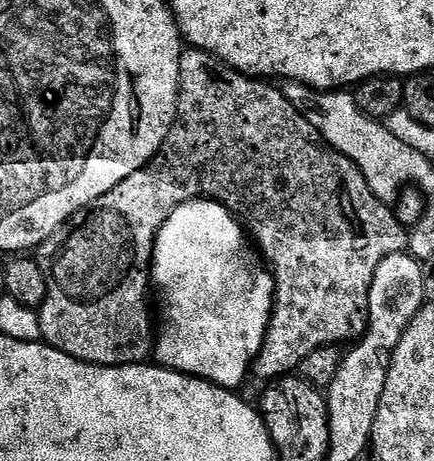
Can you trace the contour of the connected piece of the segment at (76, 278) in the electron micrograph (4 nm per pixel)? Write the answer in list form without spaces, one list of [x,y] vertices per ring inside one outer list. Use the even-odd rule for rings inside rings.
[[[202,50],[184,51],[183,57],[179,59],[179,108],[175,111],[175,124],[165,138],[165,142],[159,147],[159,153],[152,158],[151,163],[134,172],[129,178],[125,178],[125,182],[118,184],[105,197],[106,203],[102,206],[92,206],[74,217],[73,223],[66,229],[67,237],[60,244],[60,237],[53,235],[37,249],[37,261],[44,272],[45,286],[47,287],[47,296],[37,309],[41,334],[46,343],[81,362],[100,364],[102,368],[118,368],[121,364],[144,363],[153,352],[153,324],[151,328],[151,312],[147,309],[146,300],[151,253],[155,251],[155,236],[177,206],[200,198],[215,200],[219,204],[223,204],[241,221],[244,229],[253,237],[254,247],[261,253],[271,275],[275,277],[275,308],[271,312],[271,321],[267,327],[265,342],[261,346],[259,355],[255,358],[254,375],[259,375],[261,379],[265,380],[264,382],[278,381],[280,378],[294,373],[299,364],[305,362],[305,358],[309,358],[309,354],[313,354],[313,350],[343,346],[346,340],[355,342],[362,337],[368,325],[369,292],[373,285],[373,276],[377,271],[377,266],[381,265],[381,260],[387,255],[408,251],[408,229],[406,227],[403,229],[399,225],[398,218],[387,209],[390,207],[372,194],[359,167],[349,158],[342,156],[340,152],[328,148],[320,140],[319,133],[313,130],[313,126],[309,126],[302,111],[296,108],[289,99],[288,93],[286,91],[278,92],[274,86],[276,87],[274,83],[268,82],[266,79],[252,78],[235,71],[234,68],[220,66]]]

